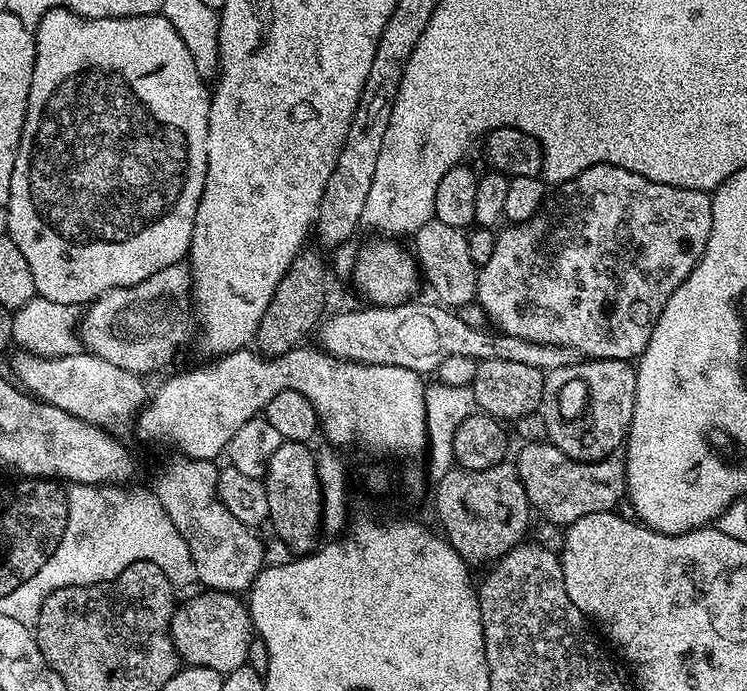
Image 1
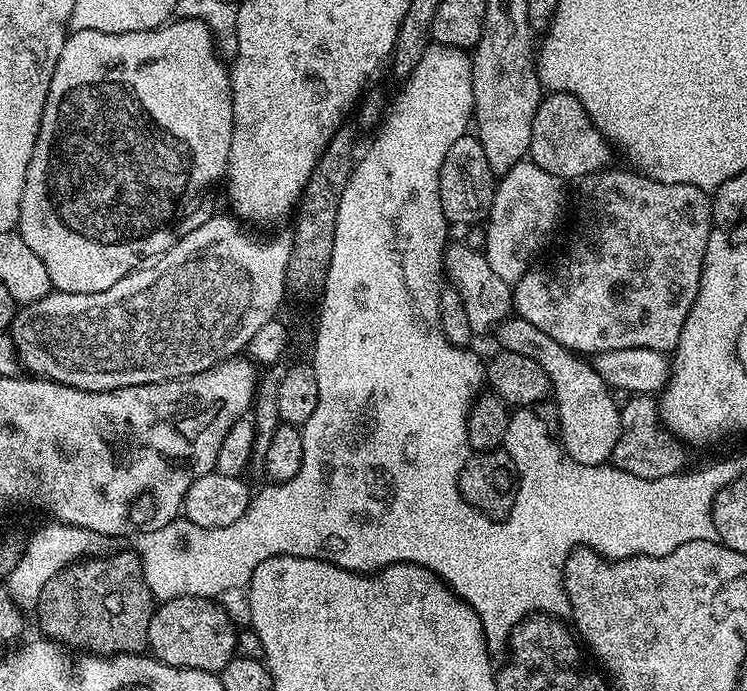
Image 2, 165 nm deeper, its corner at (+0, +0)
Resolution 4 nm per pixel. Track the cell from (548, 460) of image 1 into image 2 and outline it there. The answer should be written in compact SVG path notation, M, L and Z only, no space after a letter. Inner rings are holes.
M629 395L620 409L621 434L614 446L610 464L637 478L658 479L685 471L688 460L686 445L673 432L664 427L660 406L655 395Z

